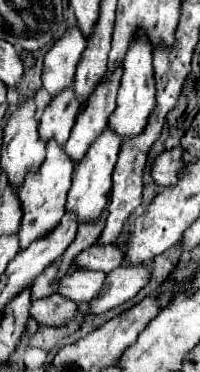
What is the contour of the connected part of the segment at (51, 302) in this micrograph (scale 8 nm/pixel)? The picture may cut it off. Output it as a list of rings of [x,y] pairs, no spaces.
[[[58,293],[48,295],[40,301],[32,301],[30,305],[30,315],[40,323],[40,325],[64,325],[76,317],[78,305],[72,301],[66,301]]]

